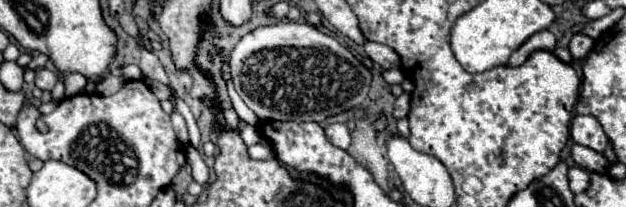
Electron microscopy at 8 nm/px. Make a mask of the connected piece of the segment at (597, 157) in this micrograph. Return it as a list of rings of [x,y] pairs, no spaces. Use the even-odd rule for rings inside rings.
[[[575,144],[575,146],[571,148],[571,154],[573,154],[573,160],[575,160],[581,168],[585,168],[585,170],[589,170],[589,172],[599,172],[599,174],[601,174],[601,172],[607,172],[607,170],[609,170],[607,158],[605,158],[603,154],[599,154],[599,152],[587,148],[587,146]]]

